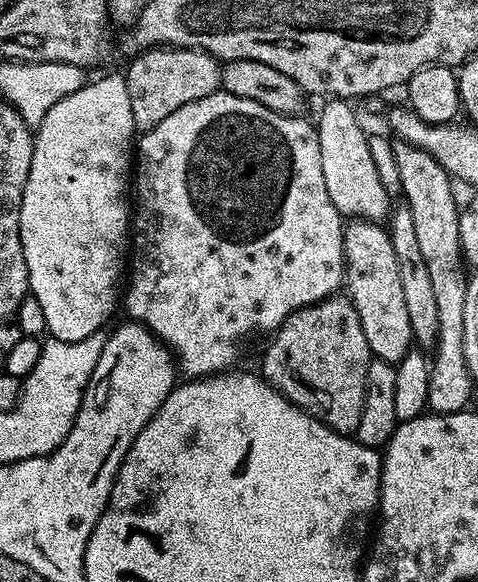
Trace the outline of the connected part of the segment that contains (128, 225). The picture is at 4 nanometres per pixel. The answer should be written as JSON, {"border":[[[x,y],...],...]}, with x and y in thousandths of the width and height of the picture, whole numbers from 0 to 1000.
{"border":[[[253,124],[195,139],[172,146],[167,156],[151,156],[151,163],[134,163],[134,170],[126,170],[126,177],[117,177],[117,184],[109,184],[100,198],[92,198],[92,204],[75,216],[67,287],[59,294],[59,314],[50,314],[50,342],[42,356],[42,418],[50,424],[63,503],[79,515],[79,531],[88,536],[88,552],[105,570],[103,577],[117,586],[165,586],[207,570],[215,564],[213,557],[236,541],[238,529],[245,524],[249,529],[251,491],[268,462],[268,416],[276,407],[276,345],[264,340],[264,330],[270,325],[274,330],[276,325],[276,265],[285,256],[276,170],[268,170],[268,143]]]}

